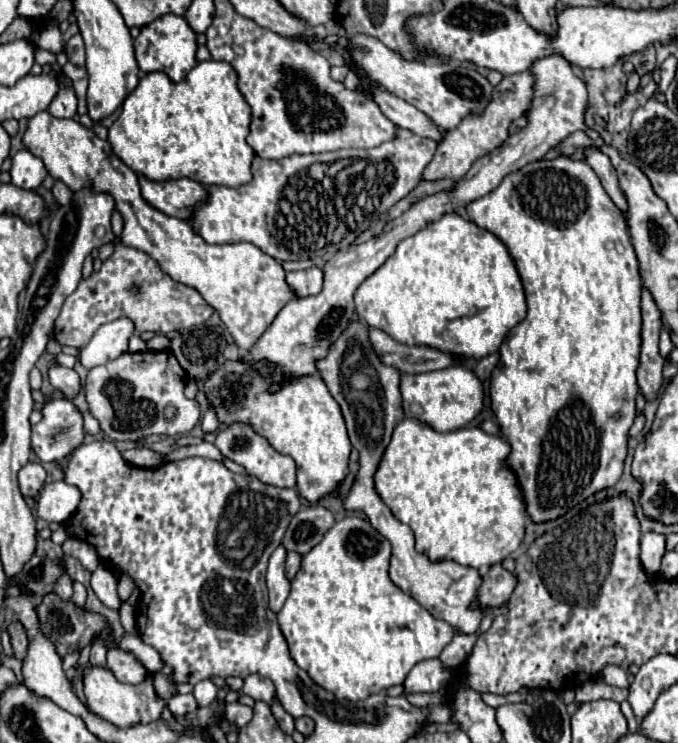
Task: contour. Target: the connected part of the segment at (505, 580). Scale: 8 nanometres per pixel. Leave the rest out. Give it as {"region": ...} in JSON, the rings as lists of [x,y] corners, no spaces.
{"region":[[[495,564],[483,574],[481,588],[477,592],[477,598],[471,602],[471,608],[499,608],[503,602],[509,600],[511,592],[515,588],[515,576],[507,572],[501,564]]]}

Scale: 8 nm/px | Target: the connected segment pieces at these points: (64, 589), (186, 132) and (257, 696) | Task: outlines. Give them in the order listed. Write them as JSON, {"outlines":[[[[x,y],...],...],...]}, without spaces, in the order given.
{"outlines":[[[[63,574],[63,576],[57,580],[57,584],[55,584],[55,594],[61,596],[63,600],[71,600],[71,598],[73,598],[73,584],[71,584],[71,580],[69,580],[67,574]]],[[[205,60],[199,62],[185,80],[173,82],[165,72],[143,74],[137,88],[123,102],[119,118],[109,128],[109,144],[133,172],[147,176],[149,180],[191,178],[203,186],[221,184],[239,188],[251,182],[251,162],[255,158],[253,148],[247,144],[251,126],[251,108],[243,100],[237,88],[237,72],[227,62]]],[[[251,674],[243,680],[243,694],[251,696],[253,700],[263,700],[263,702],[271,704],[271,700],[275,698],[275,686],[265,676]]]]}

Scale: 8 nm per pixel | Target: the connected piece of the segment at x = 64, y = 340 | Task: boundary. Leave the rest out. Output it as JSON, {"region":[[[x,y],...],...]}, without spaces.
{"region":[[[115,244],[113,256],[101,264],[101,270],[93,272],[87,280],[81,280],[77,290],[65,300],[61,314],[55,320],[55,340],[63,346],[75,346],[81,350],[99,326],[123,316],[135,322],[137,334],[145,330],[167,334],[171,330],[203,324],[211,314],[213,308],[207,306],[195,288],[175,282],[145,252],[125,244]]]}

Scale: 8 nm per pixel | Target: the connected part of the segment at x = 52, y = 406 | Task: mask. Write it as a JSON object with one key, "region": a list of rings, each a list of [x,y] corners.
{"region":[[[49,400],[43,406],[43,420],[33,426],[31,446],[41,462],[67,458],[85,436],[83,416],[69,400]]]}

